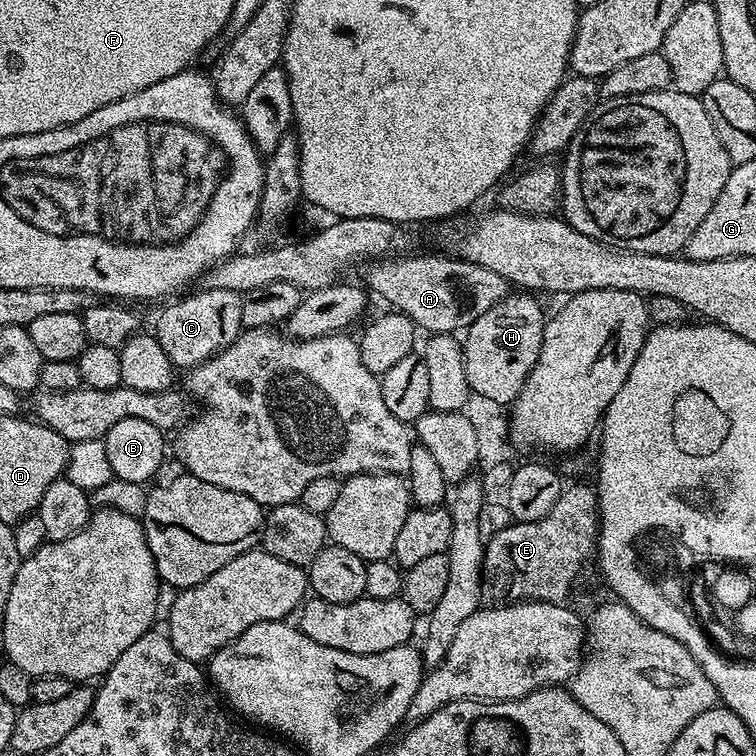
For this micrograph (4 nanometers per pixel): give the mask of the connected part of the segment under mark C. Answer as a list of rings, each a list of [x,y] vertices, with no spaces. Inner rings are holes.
[[[207,286],[201,288],[201,292],[196,292],[193,296],[185,295],[183,298],[165,303],[165,308],[156,320],[155,338],[162,346],[162,350],[166,350],[170,362],[177,369],[191,370],[206,362],[211,356],[217,356],[240,337],[244,328],[244,302],[241,293]],[[184,298],[185,300],[180,300]]]

